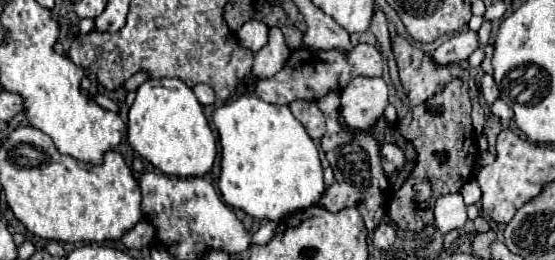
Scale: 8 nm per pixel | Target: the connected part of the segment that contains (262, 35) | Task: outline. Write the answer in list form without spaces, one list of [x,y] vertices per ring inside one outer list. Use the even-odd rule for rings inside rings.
[[[253,19],[247,21],[239,31],[237,31],[237,39],[243,47],[251,49],[251,51],[259,51],[268,41],[269,27],[262,21]]]

